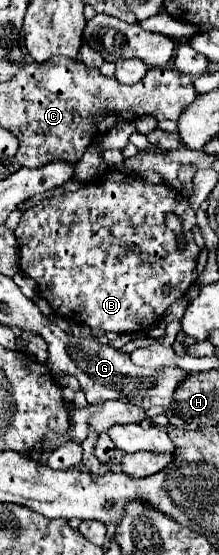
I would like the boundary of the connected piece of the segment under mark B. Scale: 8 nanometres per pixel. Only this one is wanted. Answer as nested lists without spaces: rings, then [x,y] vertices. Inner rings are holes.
[[[108,170],[98,182],[84,184],[74,192],[50,196],[22,212],[16,228],[16,238],[20,244],[20,270],[38,284],[38,294],[48,300],[54,314],[116,334],[136,330],[144,332],[166,312],[172,302],[182,298],[198,278],[198,246],[192,238],[194,224],[194,210],[178,190],[166,184],[150,184],[134,172]],[[166,212],[174,212],[182,218],[182,246],[178,244],[178,236],[164,224]],[[164,284],[172,286],[170,296],[162,294]]]

